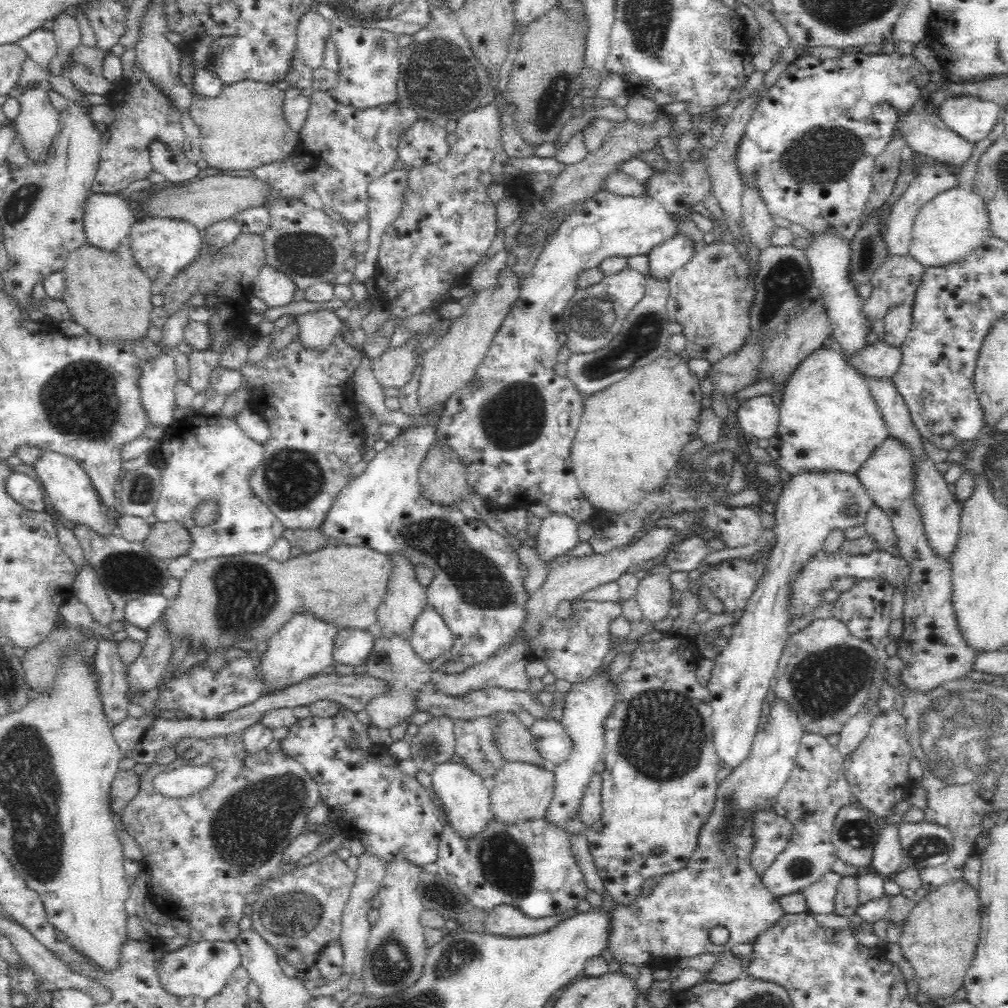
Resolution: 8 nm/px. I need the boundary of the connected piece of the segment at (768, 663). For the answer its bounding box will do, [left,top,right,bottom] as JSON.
[707,469,874,769]

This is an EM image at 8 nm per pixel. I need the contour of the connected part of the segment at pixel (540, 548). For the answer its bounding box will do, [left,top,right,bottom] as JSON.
[531,512,579,565]

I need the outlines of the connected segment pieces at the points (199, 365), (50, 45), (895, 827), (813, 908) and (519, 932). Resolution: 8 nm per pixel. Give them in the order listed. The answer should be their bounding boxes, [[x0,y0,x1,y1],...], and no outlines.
[[187,350,222,396],[17,27,57,73],[870,824,902,878],[801,870,842,914],[482,905,560,936]]

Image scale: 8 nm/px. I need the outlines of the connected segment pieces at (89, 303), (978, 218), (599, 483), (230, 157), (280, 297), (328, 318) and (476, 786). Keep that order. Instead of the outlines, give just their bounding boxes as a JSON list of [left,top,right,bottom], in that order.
[[63,238,153,342],[908,188,992,267],[571,348,702,512],[189,80,300,172],[250,265,297,308],[294,310,341,350],[431,761,495,837]]

